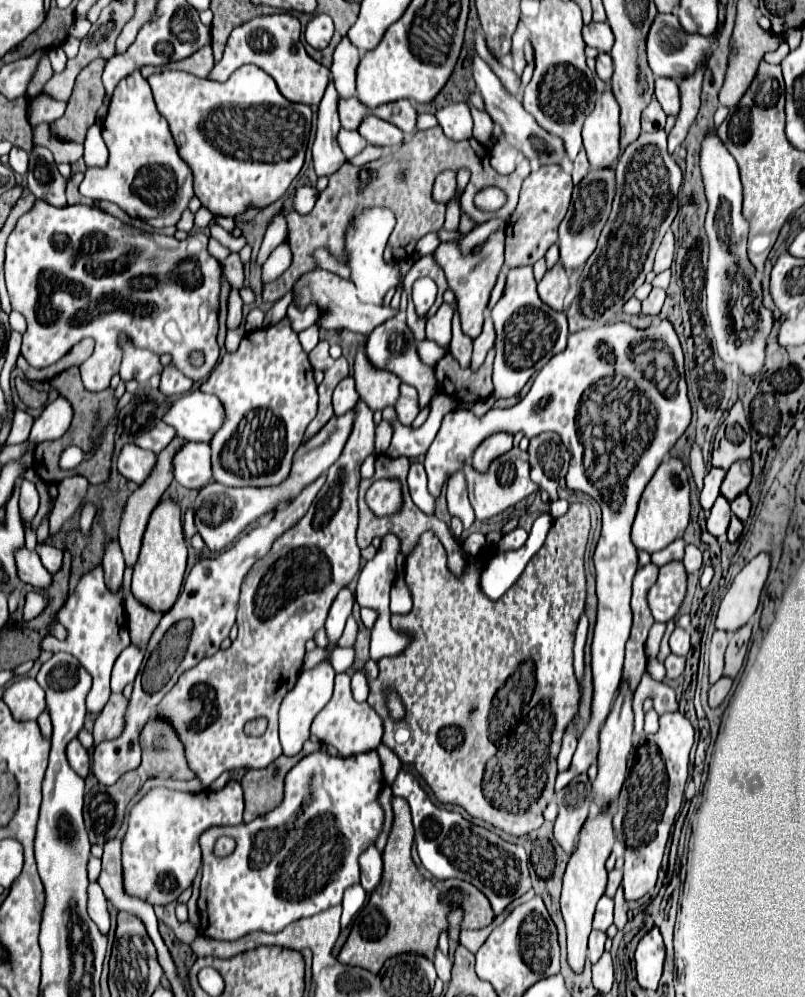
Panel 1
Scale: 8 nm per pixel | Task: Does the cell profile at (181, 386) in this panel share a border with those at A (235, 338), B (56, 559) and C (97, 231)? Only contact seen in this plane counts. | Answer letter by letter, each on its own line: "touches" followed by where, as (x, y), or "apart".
A: apart
B: apart
C: touches (182, 372)

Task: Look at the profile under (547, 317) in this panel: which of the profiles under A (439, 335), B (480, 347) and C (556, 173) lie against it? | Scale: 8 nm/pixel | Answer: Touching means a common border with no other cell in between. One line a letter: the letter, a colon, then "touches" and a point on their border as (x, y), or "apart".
A: apart
B: touches (494, 328)
C: touches (520, 266)

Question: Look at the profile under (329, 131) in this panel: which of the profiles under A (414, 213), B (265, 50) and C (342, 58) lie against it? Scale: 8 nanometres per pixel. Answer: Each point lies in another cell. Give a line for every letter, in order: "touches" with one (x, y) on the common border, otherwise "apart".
A: touches (338, 169)
B: touches (324, 92)
C: touches (335, 87)

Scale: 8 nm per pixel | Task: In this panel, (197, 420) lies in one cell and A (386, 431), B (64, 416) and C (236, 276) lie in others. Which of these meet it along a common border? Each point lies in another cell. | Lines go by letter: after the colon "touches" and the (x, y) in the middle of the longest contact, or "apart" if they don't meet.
A: apart
B: apart
C: apart

